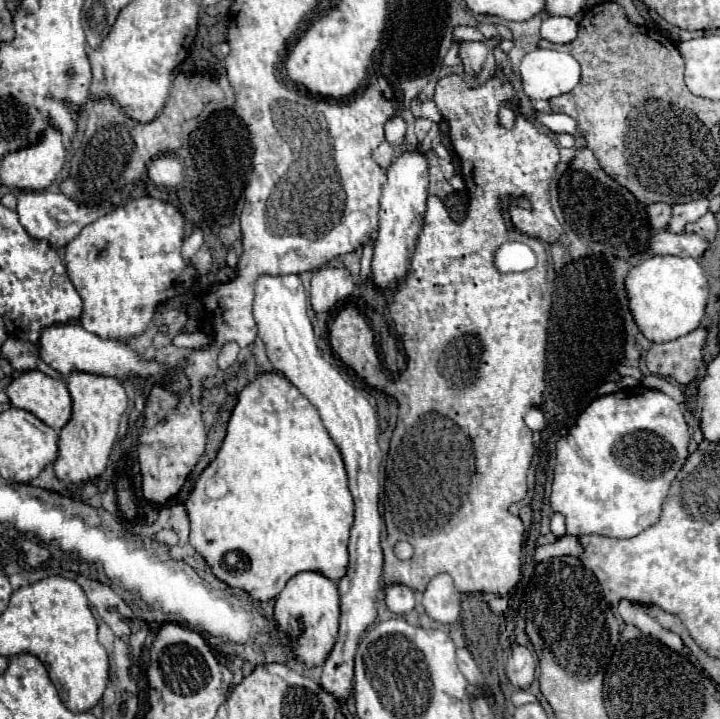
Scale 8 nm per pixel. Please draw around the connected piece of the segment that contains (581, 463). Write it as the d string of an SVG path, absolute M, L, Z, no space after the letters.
M631 388L615 394L595 398L577 422L569 428L567 436L555 442L555 468L551 484L551 510L565 516L567 534L575 536L609 536L633 538L645 528L653 526L661 516L661 504L669 486L687 460L689 432L681 404L659 390Z

